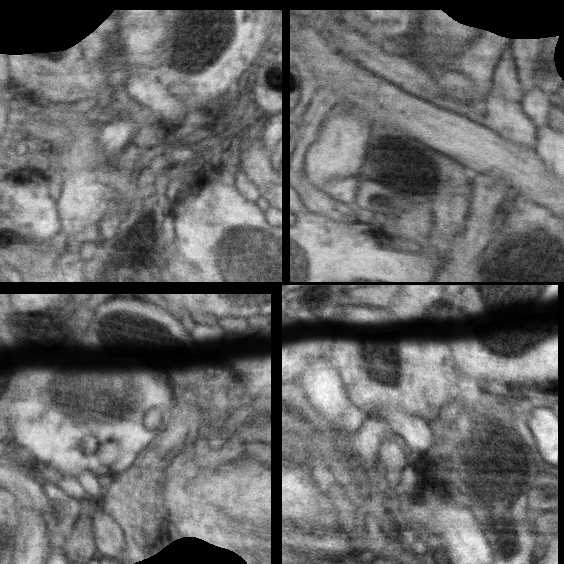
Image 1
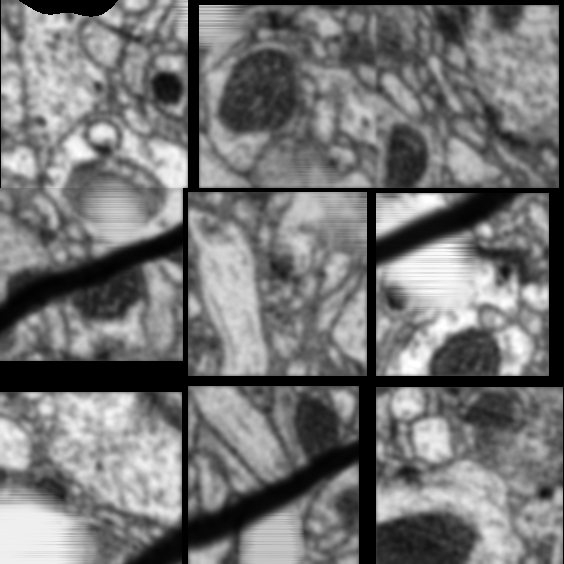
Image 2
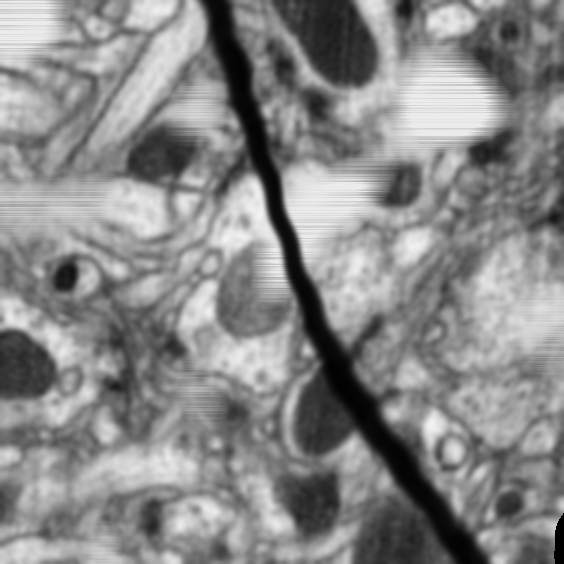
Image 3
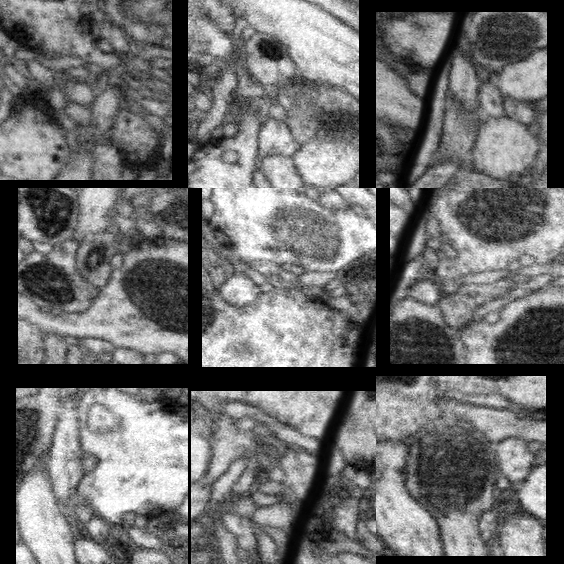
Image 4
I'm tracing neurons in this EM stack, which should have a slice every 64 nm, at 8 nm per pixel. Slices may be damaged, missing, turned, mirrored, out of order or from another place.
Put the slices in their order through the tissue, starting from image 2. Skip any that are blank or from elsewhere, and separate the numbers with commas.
2, 3, 1, 4

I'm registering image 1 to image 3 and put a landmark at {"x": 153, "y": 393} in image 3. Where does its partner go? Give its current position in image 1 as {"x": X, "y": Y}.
{"x": 156, "y": 170}

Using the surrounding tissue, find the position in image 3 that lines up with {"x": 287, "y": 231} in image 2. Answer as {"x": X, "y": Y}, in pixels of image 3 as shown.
{"x": 195, "y": 509}

